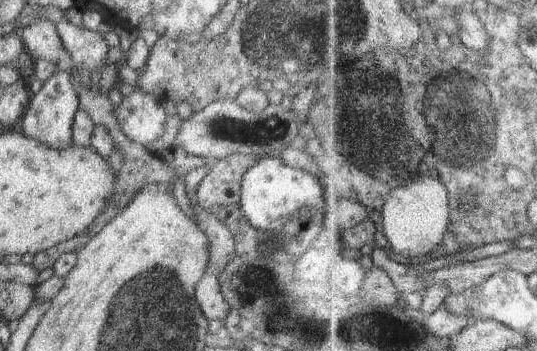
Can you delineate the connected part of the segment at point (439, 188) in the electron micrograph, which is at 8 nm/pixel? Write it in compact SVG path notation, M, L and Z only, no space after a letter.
M423 178L409 186L397 188L385 206L385 227L397 252L411 252L409 258L429 256L437 246L443 246L452 224L451 202L447 186L437 178Z

